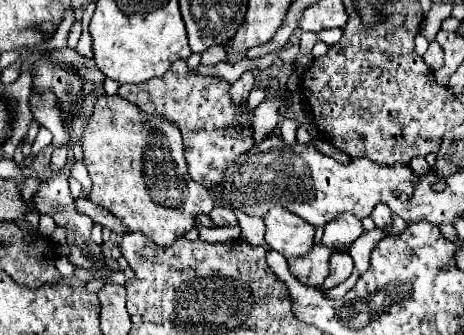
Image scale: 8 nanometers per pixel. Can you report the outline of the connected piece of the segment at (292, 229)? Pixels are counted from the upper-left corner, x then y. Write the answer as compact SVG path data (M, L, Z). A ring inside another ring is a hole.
M274 206L264 216L266 222L266 244L280 252L286 258L304 256L312 248L314 226L304 222L294 212L284 210L282 206Z

